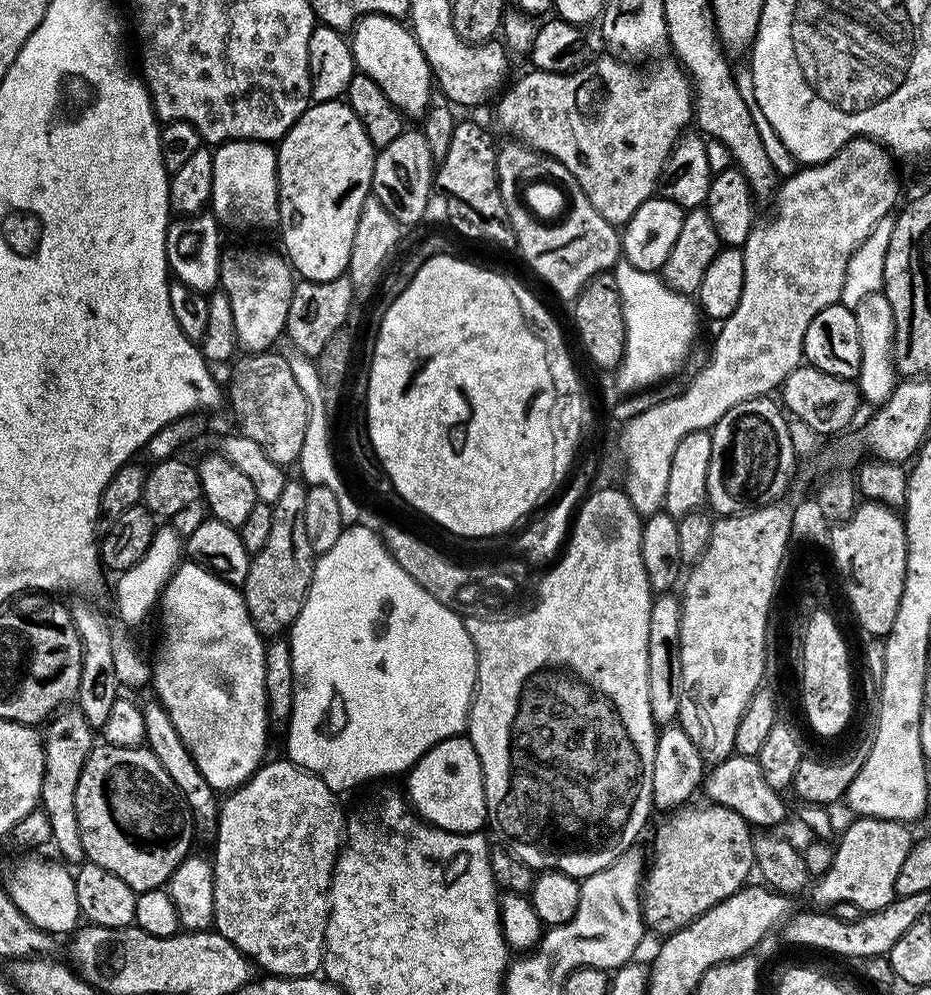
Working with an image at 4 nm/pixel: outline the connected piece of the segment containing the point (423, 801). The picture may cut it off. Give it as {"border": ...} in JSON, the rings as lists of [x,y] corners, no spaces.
{"border":[[[467,735],[451,736],[438,746],[434,746],[418,761],[407,773],[408,792],[406,799],[414,809],[417,816],[435,828],[441,828],[447,832],[480,832],[485,820],[489,819],[486,806],[486,790],[484,789],[484,775],[482,774],[482,762],[478,762],[478,750],[469,742]]]}

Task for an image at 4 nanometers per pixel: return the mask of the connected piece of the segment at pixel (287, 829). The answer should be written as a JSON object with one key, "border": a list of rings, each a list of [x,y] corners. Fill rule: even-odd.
{"border":[[[281,758],[281,760],[269,759],[267,762],[260,765],[256,769],[256,773],[252,775],[241,788],[233,788],[231,792],[227,793],[223,797],[220,806],[220,821],[216,827],[216,834],[214,837],[214,843],[216,843],[216,856],[211,857],[212,862],[212,877],[214,878],[214,914],[212,915],[212,923],[215,931],[221,932],[230,942],[234,942],[234,946],[238,946],[238,950],[242,950],[244,955],[252,961],[253,965],[257,969],[261,968],[261,973],[269,976],[314,976],[321,971],[324,963],[324,943],[326,942],[326,922],[328,921],[328,915],[332,907],[330,906],[330,886],[332,885],[332,876],[336,873],[336,860],[340,856],[340,849],[346,839],[346,811],[340,805],[341,797],[337,793],[330,790],[330,786],[326,786],[326,782],[322,782],[320,776],[315,776],[313,772],[308,772],[305,768],[299,768],[296,764],[293,764],[291,760],[287,758]]]}

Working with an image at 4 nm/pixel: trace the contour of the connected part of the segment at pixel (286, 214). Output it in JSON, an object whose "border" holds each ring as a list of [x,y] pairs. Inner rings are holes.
{"border":[[[343,99],[327,100],[321,104],[313,103],[300,117],[283,140],[279,141],[276,148],[276,187],[278,189],[278,229],[280,228],[280,240],[284,243],[283,255],[292,266],[293,273],[300,280],[310,282],[330,282],[345,275],[350,262],[350,250],[354,246],[354,230],[358,230],[358,214],[362,214],[362,206],[372,190],[372,167],[376,161],[372,140],[368,137],[369,129],[363,120],[354,114],[354,110]]]}

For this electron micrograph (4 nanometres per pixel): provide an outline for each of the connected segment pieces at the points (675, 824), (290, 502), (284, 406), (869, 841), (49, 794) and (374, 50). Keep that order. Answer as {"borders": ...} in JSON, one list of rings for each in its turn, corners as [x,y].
{"borders":[[[[704,802],[701,808],[692,808],[693,806],[685,806],[676,809],[667,817],[668,820],[656,832],[656,841],[652,844],[652,856],[650,852],[650,863],[646,868],[646,875],[642,885],[642,907],[644,909],[644,923],[649,933],[657,932],[657,937],[663,938],[669,936],[671,932],[677,932],[685,928],[690,922],[694,922],[702,914],[706,914],[714,906],[718,906],[718,902],[722,902],[726,898],[730,898],[730,894],[734,894],[740,888],[745,887],[749,883],[748,875],[753,875],[754,865],[756,863],[756,855],[754,854],[754,839],[753,825],[748,824],[742,818],[742,814],[738,814],[733,808],[727,808],[721,804],[713,804]]],[[[288,478],[284,481],[284,489],[278,502],[272,505],[273,525],[267,535],[266,544],[251,557],[249,573],[242,587],[246,610],[254,622],[254,626],[265,638],[280,638],[291,629],[298,618],[302,606],[308,597],[312,575],[316,569],[316,557],[306,534],[305,511],[308,488],[300,478]]],[[[276,350],[250,352],[241,355],[231,368],[232,377],[228,380],[228,388],[226,384],[226,400],[227,403],[228,400],[232,403],[232,412],[240,423],[239,431],[246,438],[258,442],[258,446],[262,446],[267,456],[280,467],[293,465],[301,453],[302,442],[306,442],[308,399],[306,394],[302,394],[302,386],[298,386],[298,378],[294,378],[294,370],[290,370],[288,356],[284,354],[279,356]]],[[[861,816],[859,818],[853,819],[853,824],[849,826],[848,829],[841,831],[838,836],[838,841],[840,840],[840,844],[837,843],[835,845],[836,853],[834,854],[834,866],[830,866],[830,870],[826,870],[826,874],[822,877],[819,877],[815,881],[814,887],[811,889],[812,892],[812,900],[813,905],[816,906],[826,906],[822,904],[853,904],[856,908],[861,908],[859,911],[861,913],[870,913],[876,911],[882,911],[884,907],[887,906],[892,900],[896,899],[897,894],[894,890],[894,882],[898,879],[898,870],[902,866],[903,860],[906,858],[906,854],[910,850],[910,846],[914,843],[914,836],[911,836],[910,833],[907,832],[905,825],[898,820],[879,820],[876,816]]],[[[65,706],[47,721],[42,732],[44,742],[44,777],[40,791],[39,807],[50,820],[51,843],[60,851],[59,859],[76,866],[85,859],[82,850],[82,834],[78,830],[78,778],[82,778],[82,766],[94,747],[94,729],[76,706]]],[[[361,16],[350,32],[357,69],[378,85],[397,113],[423,117],[434,95],[434,77],[411,31],[395,16]]]]}

